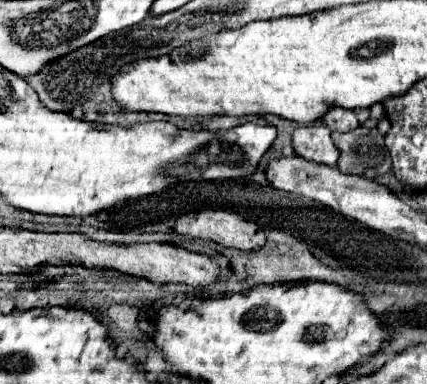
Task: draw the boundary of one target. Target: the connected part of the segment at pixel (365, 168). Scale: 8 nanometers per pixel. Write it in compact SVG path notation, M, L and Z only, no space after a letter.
M354 128L346 134L332 132L332 140L340 148L340 172L376 180L392 170L390 152L384 146L384 136L376 128Z

